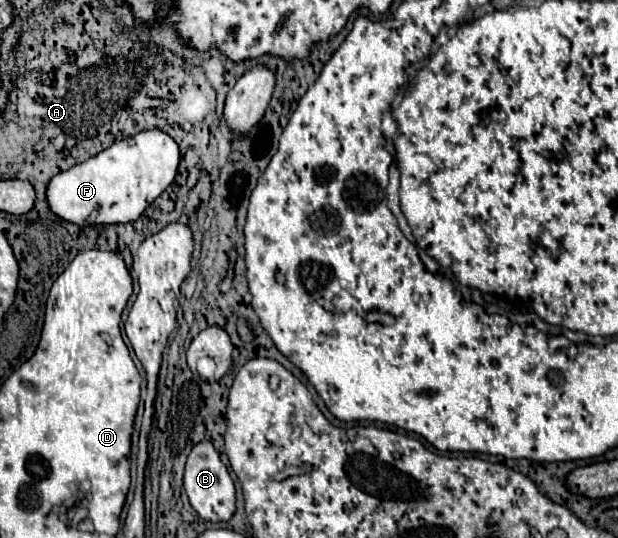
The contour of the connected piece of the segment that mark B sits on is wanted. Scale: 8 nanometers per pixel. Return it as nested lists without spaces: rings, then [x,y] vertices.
[[[211,442],[197,444],[185,466],[185,492],[193,510],[207,522],[227,522],[235,514],[235,484]]]

